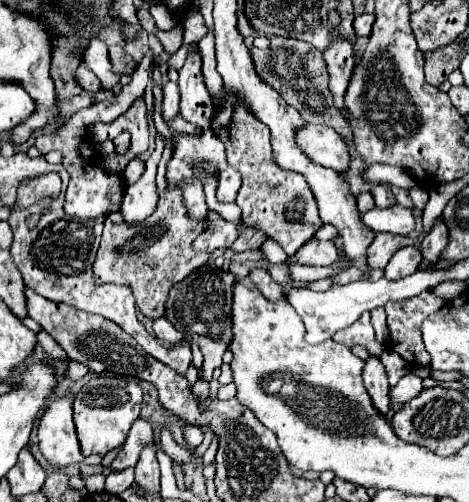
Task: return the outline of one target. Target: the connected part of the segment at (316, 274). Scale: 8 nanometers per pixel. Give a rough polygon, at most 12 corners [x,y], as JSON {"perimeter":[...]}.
{"perimeter":[[342,237],[334,243],[340,260],[330,266],[290,266],[292,278],[310,284],[350,268]]}

